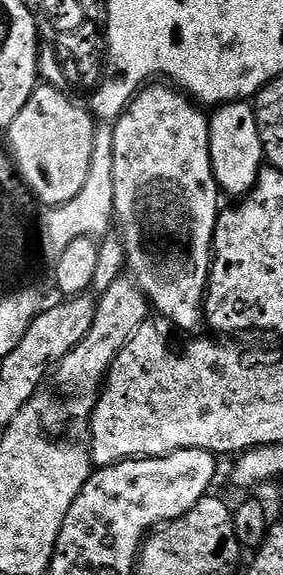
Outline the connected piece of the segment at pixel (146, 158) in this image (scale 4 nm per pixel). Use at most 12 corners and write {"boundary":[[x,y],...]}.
{"boundary":[[155,81],[114,120],[126,270],[205,319],[221,210],[208,112]]}

